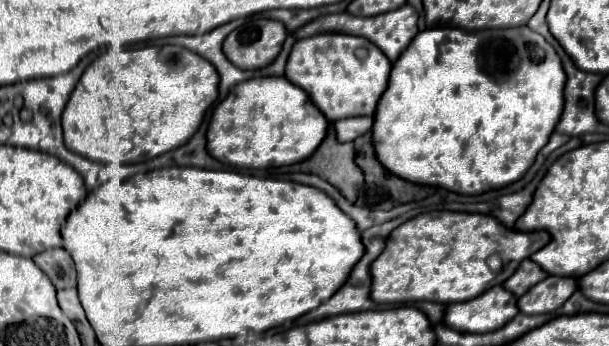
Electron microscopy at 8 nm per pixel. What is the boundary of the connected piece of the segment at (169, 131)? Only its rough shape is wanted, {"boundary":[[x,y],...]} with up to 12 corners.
{"boundary":[[183,46],[111,48],[65,146],[139,162],[191,140],[219,74]]}

